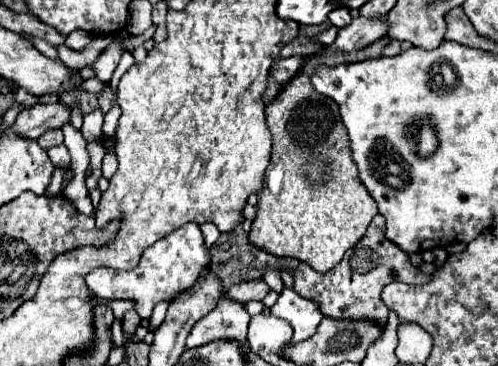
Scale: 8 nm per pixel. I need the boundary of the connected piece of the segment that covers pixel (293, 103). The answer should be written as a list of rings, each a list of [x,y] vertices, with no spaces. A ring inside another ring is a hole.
[[[382,37],[358,53],[322,51],[308,57],[302,71],[270,105],[266,105],[266,125],[272,133],[272,155],[264,177],[266,187],[258,195],[260,203],[248,235],[254,249],[276,257],[292,257],[310,265],[318,273],[326,273],[336,267],[344,253],[364,237],[370,221],[378,213],[378,207],[358,179],[358,167],[348,143],[350,139],[336,105],[314,91],[310,77],[320,65],[332,67],[380,57],[388,41],[388,37]],[[314,157],[322,157],[322,161],[326,161],[326,181],[322,181],[322,185],[310,185],[310,181],[306,181],[306,173],[302,173]]]

